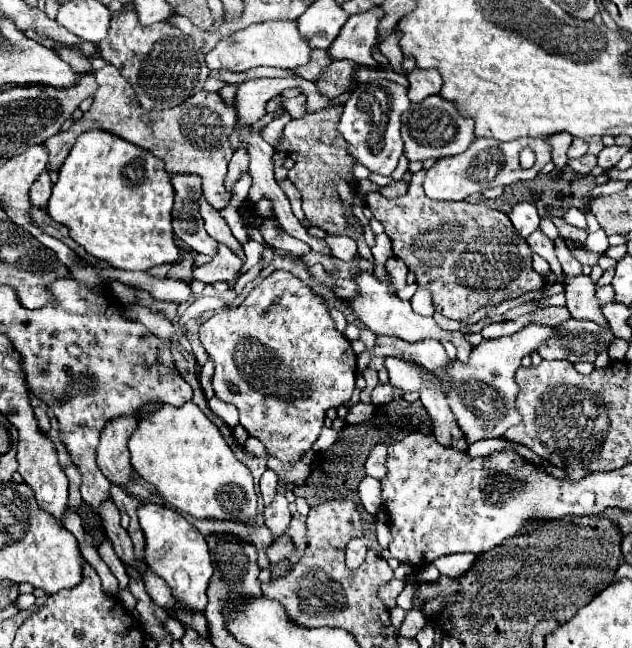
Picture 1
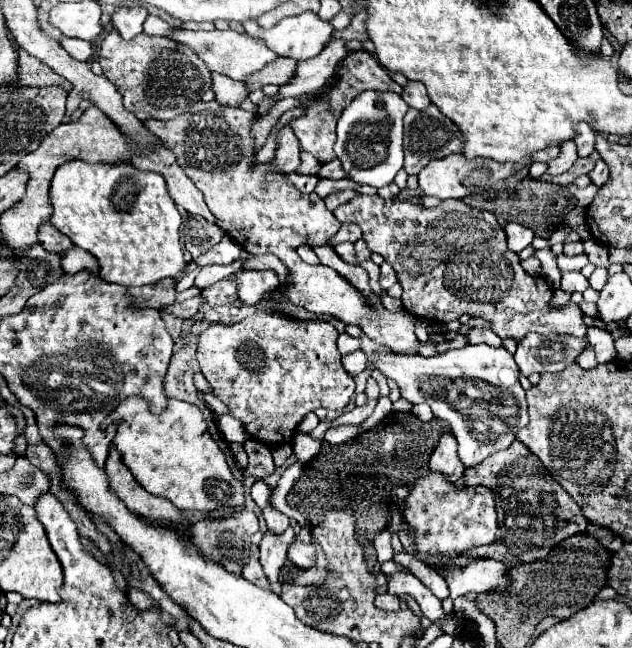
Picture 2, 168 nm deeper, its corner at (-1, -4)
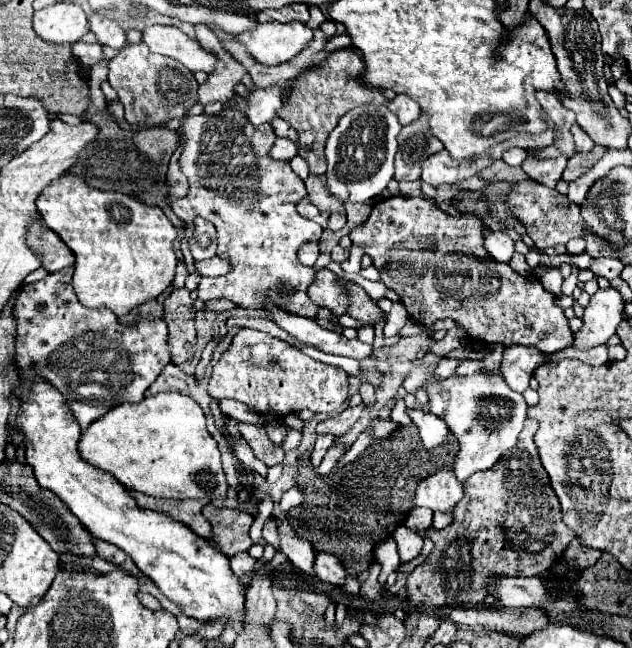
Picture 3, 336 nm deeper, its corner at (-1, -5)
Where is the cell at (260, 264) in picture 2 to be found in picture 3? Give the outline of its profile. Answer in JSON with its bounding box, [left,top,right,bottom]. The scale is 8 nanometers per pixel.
[195,256,231,276]

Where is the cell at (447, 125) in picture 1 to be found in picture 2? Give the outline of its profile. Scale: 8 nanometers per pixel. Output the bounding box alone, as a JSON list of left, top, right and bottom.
[403,105,463,175]

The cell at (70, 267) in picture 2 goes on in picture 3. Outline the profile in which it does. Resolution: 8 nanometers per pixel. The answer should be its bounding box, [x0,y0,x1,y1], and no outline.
[27,222,75,272]

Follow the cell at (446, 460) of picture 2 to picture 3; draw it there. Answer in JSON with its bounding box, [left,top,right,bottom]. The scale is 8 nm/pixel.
[415,468,463,512]

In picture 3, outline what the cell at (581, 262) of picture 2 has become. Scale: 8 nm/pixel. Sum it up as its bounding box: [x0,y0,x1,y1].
[541,266,563,296]

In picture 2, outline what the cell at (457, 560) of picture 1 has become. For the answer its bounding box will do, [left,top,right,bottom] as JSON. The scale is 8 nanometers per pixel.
[449,559,511,599]

